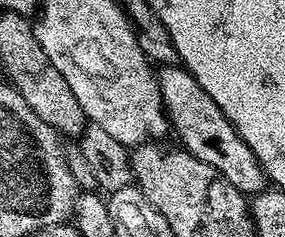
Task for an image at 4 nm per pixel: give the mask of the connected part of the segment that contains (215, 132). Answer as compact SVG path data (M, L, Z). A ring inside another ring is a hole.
M179 64L160 67L157 72L160 96L168 115L169 126L178 135L183 150L204 161L245 196L265 190L266 176L254 153L234 129L232 122L218 109L210 93L195 81L193 75Z

